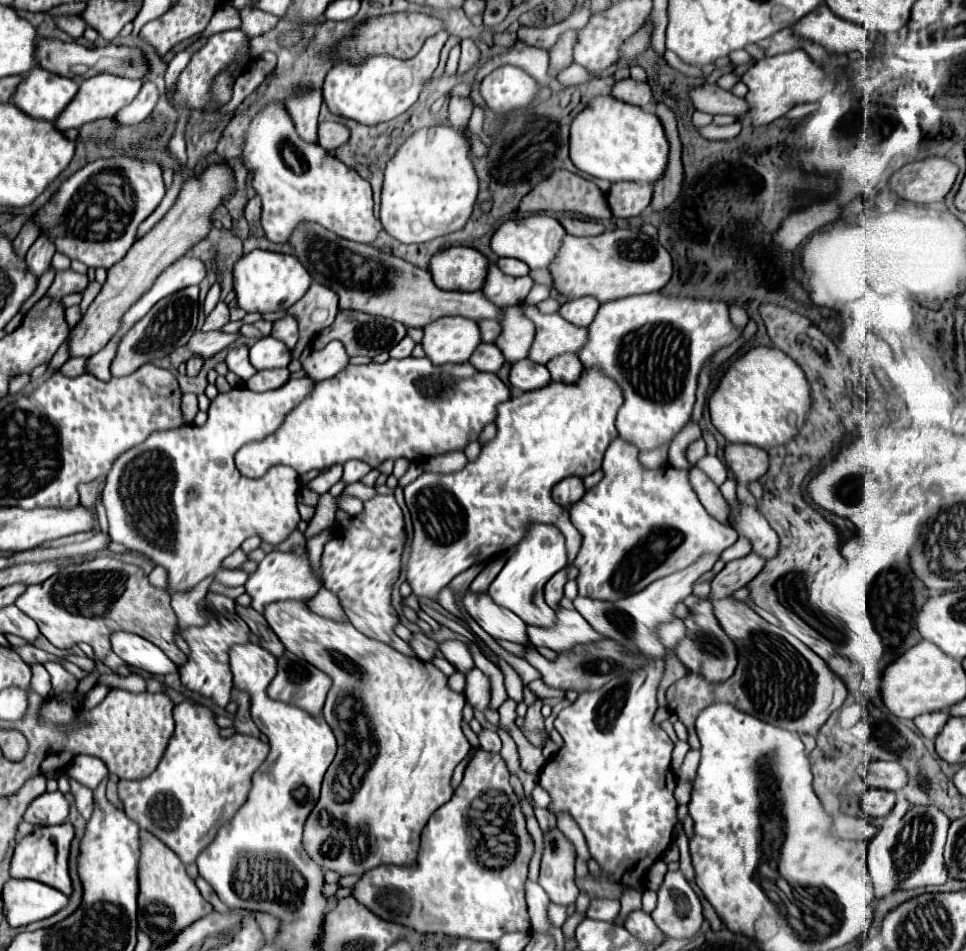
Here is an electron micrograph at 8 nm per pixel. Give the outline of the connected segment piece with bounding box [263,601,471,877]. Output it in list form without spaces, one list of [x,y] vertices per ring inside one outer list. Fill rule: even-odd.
[[[303,601],[269,603],[263,615],[275,635],[285,643],[287,651],[313,663],[333,679],[323,717],[335,731],[337,753],[323,777],[321,797],[307,817],[303,849],[315,859],[315,863],[319,863],[319,867],[335,871],[341,877],[361,875],[379,865],[415,865],[419,835],[429,817],[451,799],[453,769],[471,751],[459,725],[465,697],[449,689],[447,677],[433,663],[423,663],[417,657],[407,657],[393,647],[387,647],[385,643],[367,639],[351,623],[323,619],[309,611]],[[363,719],[369,723],[365,727],[355,727],[355,721]]]

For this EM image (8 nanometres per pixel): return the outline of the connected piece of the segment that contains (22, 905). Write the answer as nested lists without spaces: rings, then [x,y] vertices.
[[[9,879],[3,885],[5,919],[11,927],[23,927],[33,921],[55,915],[67,905],[67,895],[31,879]]]

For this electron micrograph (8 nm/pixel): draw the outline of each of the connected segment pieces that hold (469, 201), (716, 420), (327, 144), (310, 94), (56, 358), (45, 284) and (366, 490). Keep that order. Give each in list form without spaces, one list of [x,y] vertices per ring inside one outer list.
[[[451,125],[421,129],[401,145],[385,169],[379,211],[381,225],[393,239],[425,243],[467,223],[477,199],[477,175],[467,151],[465,133]]]
[[[759,345],[747,349],[729,363],[717,389],[709,397],[709,413],[711,423],[727,441],[771,449],[799,433],[809,401],[809,385],[801,367],[781,349]]]
[[[319,123],[319,145],[325,151],[333,151],[347,143],[349,129],[341,123]]]
[[[307,91],[301,95],[289,95],[287,111],[295,123],[299,137],[309,143],[317,143],[317,117],[321,107],[321,91]]]
[[[67,340],[64,342],[55,355],[52,357],[50,364],[49,364],[49,369],[53,369],[54,371],[57,371],[60,369],[60,367],[69,359],[69,351],[67,347]]]
[[[49,267],[49,269],[39,277],[39,287],[37,287],[37,291],[33,293],[33,297],[35,297],[37,301],[45,295],[45,291],[49,289],[49,285],[53,283],[53,277],[55,277],[55,269],[53,269],[53,267]]]
[[[351,483],[351,485],[347,485],[347,489],[345,489],[343,493],[345,493],[345,495],[355,495],[355,497],[359,497],[361,501],[367,501],[367,499],[371,499],[371,497],[377,495],[377,491],[375,491],[373,487],[367,487],[367,485],[363,485],[363,483]]]

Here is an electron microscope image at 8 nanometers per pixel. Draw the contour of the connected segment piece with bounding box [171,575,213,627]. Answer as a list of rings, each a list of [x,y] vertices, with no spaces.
[[[213,575],[205,577],[203,581],[199,581],[193,589],[189,591],[179,591],[171,595],[171,605],[177,613],[179,619],[179,627],[191,627],[191,625],[205,625],[209,621],[209,615],[205,611],[199,609],[199,601],[205,599],[207,595],[207,587],[211,585]]]

